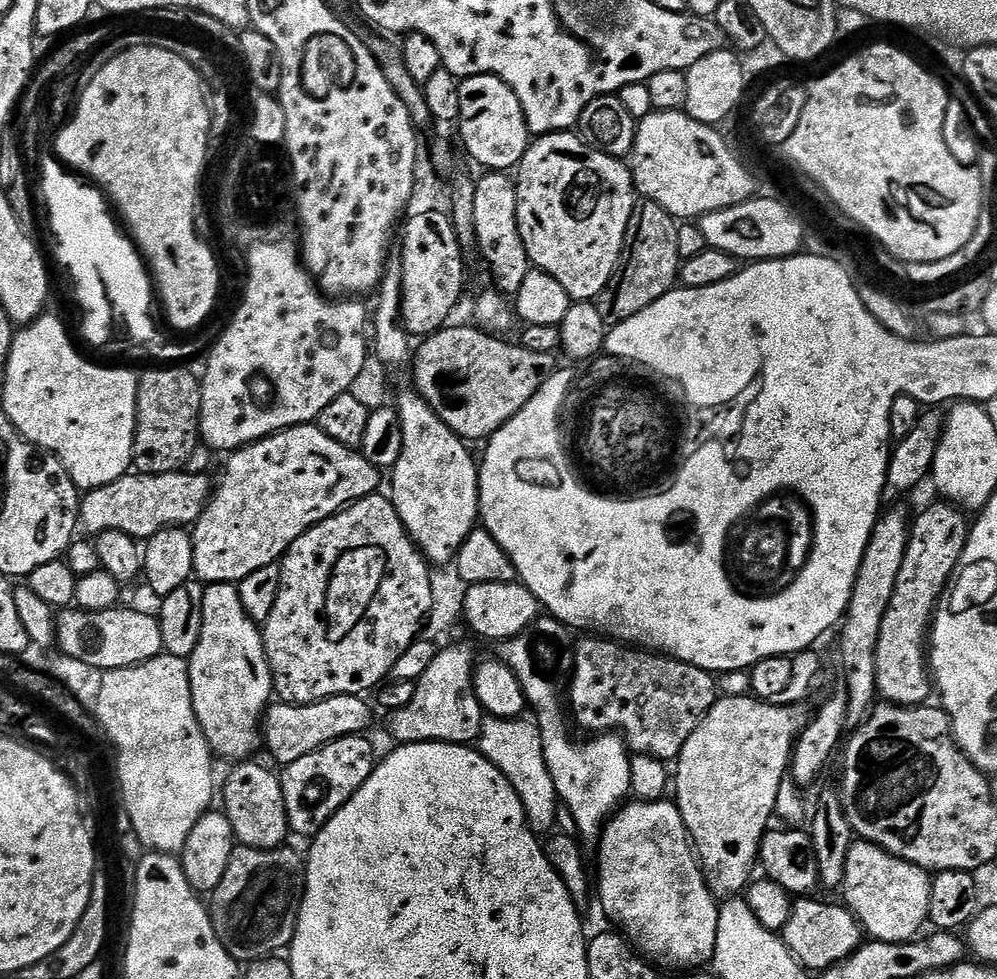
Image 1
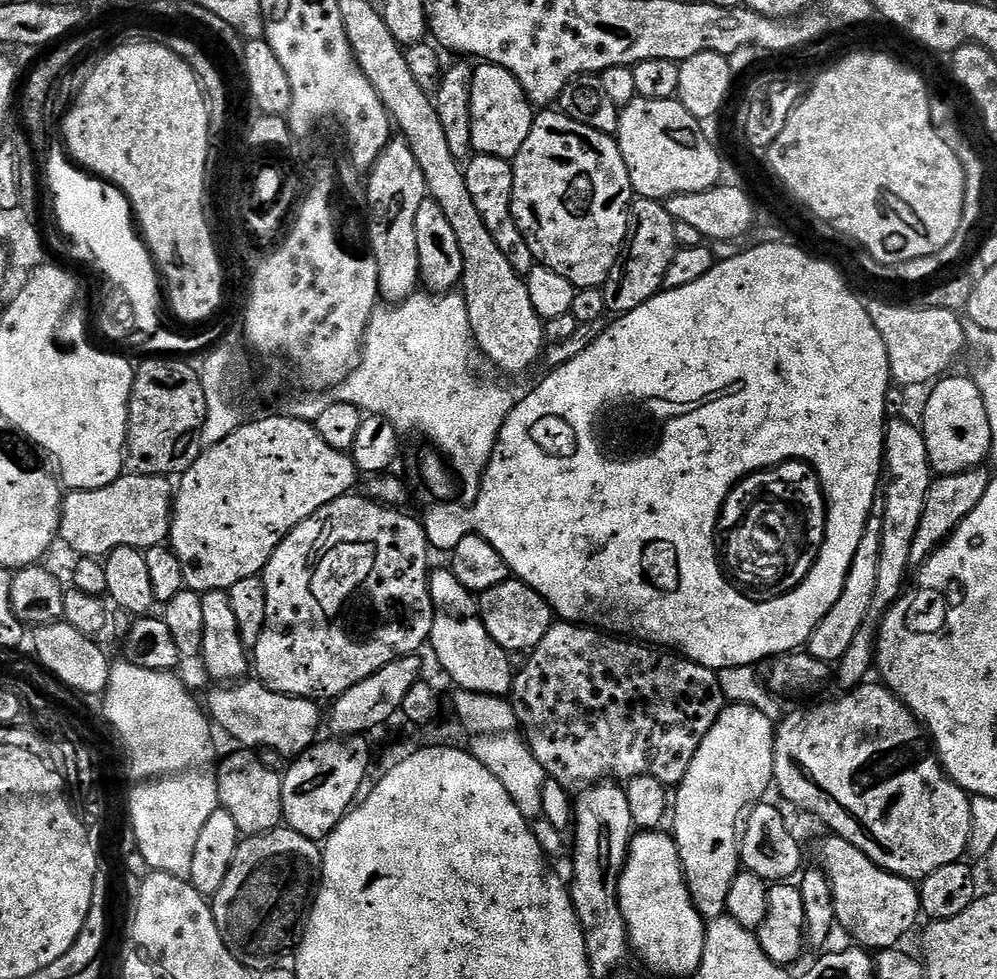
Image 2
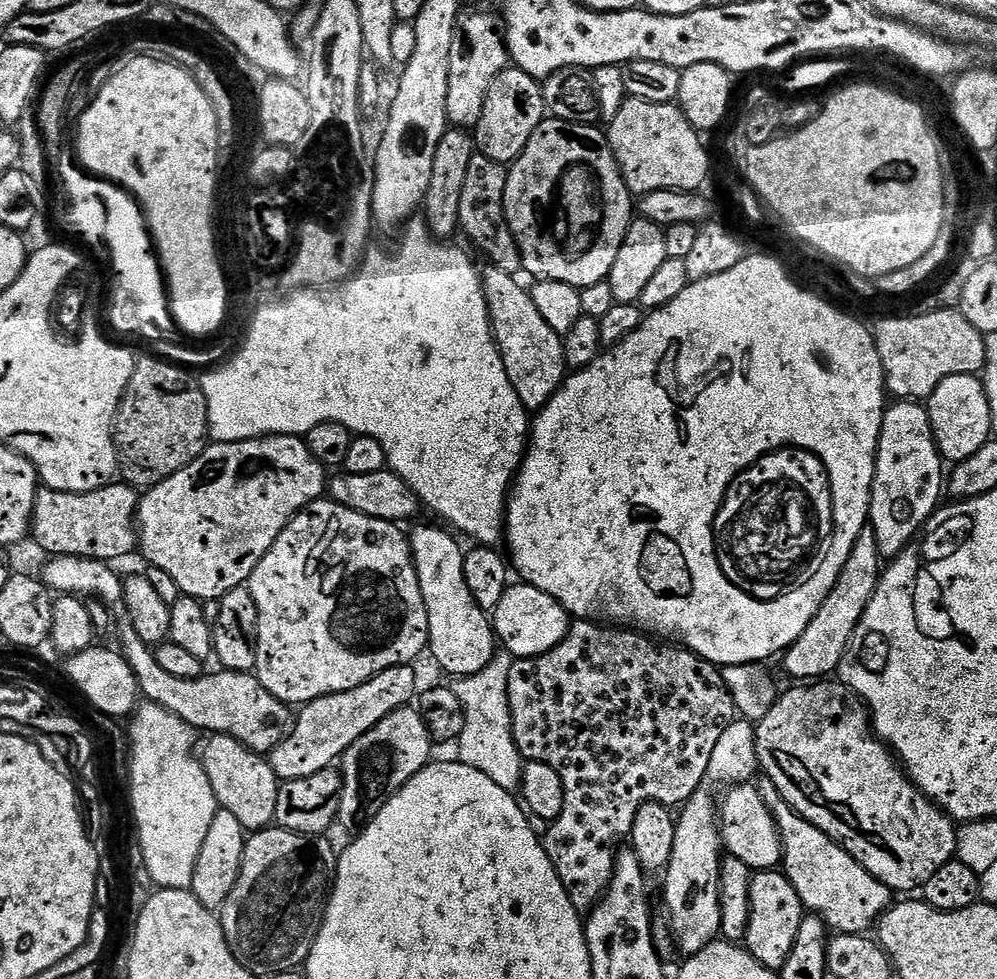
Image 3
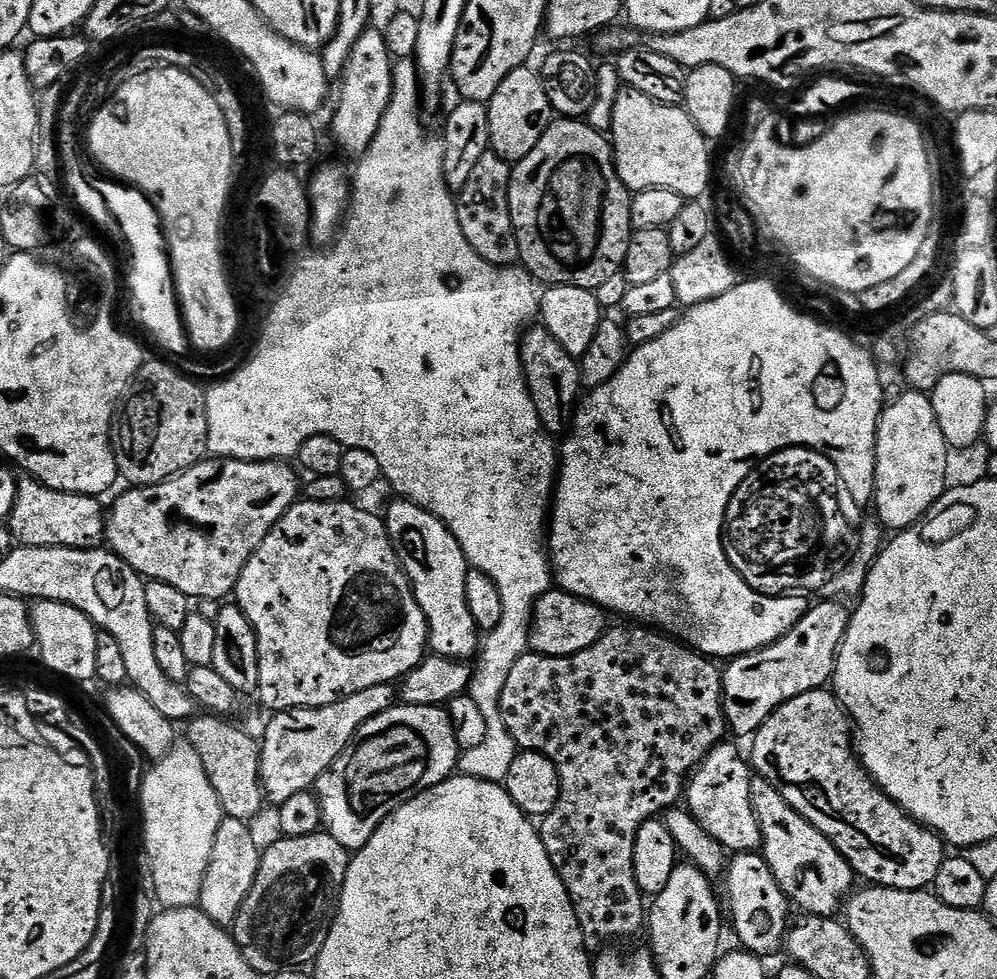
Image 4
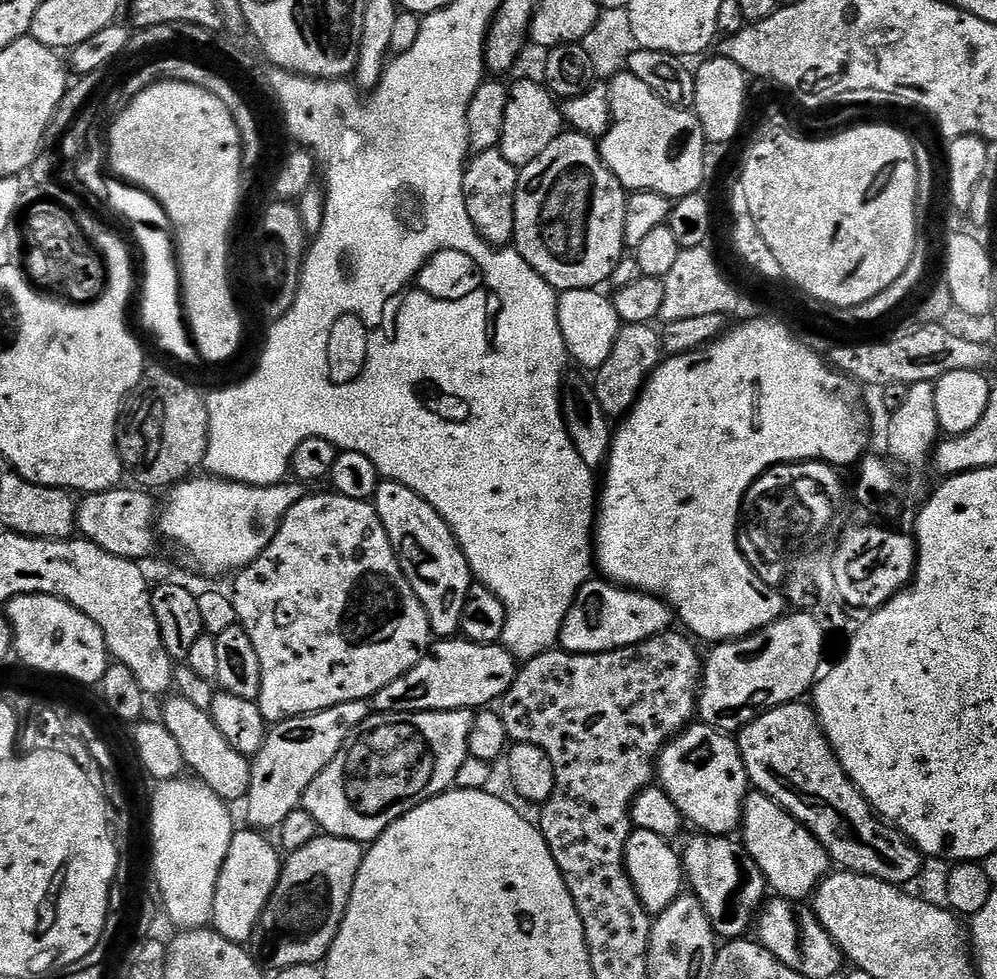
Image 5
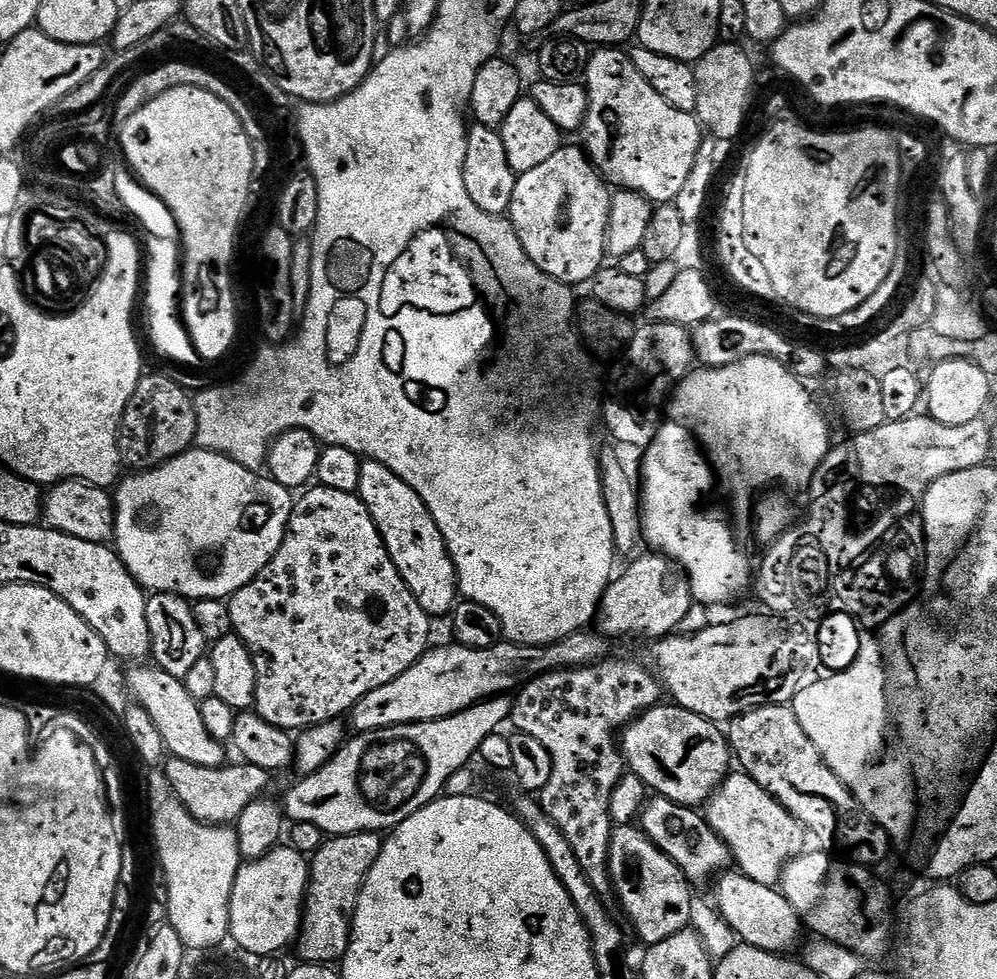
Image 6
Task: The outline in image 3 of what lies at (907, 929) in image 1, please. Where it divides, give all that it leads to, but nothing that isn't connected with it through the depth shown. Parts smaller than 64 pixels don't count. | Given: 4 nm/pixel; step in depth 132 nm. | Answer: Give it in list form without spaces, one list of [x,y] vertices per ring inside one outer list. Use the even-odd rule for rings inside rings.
[[[761,775],[755,781],[754,786],[760,792],[762,802],[766,802],[770,814],[776,820],[780,841],[784,844],[782,871],[794,886],[794,890],[800,901],[804,903],[805,909],[809,913],[819,916],[833,933],[846,936],[858,936],[867,933],[868,927],[871,924],[873,927],[893,903],[894,893],[892,889],[887,888],[882,882],[878,882],[878,878],[871,876],[845,848],[841,848],[829,836],[822,834],[822,830],[818,830],[810,822],[803,820],[786,802],[786,798],[782,798],[778,786],[774,786],[774,782],[769,776]]]

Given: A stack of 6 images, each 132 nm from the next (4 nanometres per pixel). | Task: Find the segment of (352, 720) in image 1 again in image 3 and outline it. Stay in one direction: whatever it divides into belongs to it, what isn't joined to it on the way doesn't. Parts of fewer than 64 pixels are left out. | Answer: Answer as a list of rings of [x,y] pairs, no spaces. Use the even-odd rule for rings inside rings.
[[[132,623],[122,624],[122,655],[136,675],[136,683],[145,701],[170,710],[170,714],[182,718],[182,722],[196,729],[197,733],[229,736],[245,744],[252,752],[271,753],[284,741],[294,723],[293,709],[274,698],[274,694],[270,694],[270,690],[266,690],[252,672],[215,670],[198,678],[174,678],[174,674],[166,674],[166,670],[158,666],[155,651],[134,634]]]

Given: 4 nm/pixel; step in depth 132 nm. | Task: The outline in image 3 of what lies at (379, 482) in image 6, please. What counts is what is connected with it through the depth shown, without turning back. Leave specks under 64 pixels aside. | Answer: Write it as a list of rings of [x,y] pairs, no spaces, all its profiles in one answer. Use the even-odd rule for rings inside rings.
[[[416,528],[410,532],[412,561],[416,563],[428,611],[430,653],[440,663],[441,670],[449,672],[449,677],[463,678],[478,674],[478,670],[491,662],[498,651],[498,641],[489,613],[483,612],[478,602],[474,602],[474,594],[470,594],[470,586],[466,586],[465,549],[460,548],[461,541],[451,531],[440,528]]]

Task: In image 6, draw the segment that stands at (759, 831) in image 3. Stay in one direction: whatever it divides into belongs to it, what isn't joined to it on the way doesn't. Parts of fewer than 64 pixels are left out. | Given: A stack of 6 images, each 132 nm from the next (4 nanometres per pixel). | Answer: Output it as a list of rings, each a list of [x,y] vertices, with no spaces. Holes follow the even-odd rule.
[[[661,702],[656,705],[655,708],[647,708],[643,716],[636,717],[627,728],[623,729],[622,732],[622,751],[624,753],[624,759],[627,767],[630,769],[631,775],[636,776],[642,781],[655,795],[665,796],[674,801],[675,804],[684,804],[688,808],[696,808],[697,806],[707,805],[708,799],[716,793],[716,789],[720,787],[720,783],[724,781],[725,776],[729,775],[730,767],[733,763],[734,757],[728,746],[728,737],[722,731],[719,723],[702,718],[698,714],[694,714],[690,710],[681,708],[679,704],[675,702]]]

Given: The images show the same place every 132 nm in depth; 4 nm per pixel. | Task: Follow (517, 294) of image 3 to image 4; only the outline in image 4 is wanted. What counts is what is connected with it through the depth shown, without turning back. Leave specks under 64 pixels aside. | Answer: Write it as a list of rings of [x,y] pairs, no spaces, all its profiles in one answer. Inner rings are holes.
[[[533,327],[522,340],[520,359],[524,361],[524,376],[528,379],[528,389],[532,391],[532,400],[536,403],[545,432],[564,434],[569,431],[574,419],[573,409],[577,407],[582,396],[580,365],[577,357],[566,354],[566,350],[558,346],[558,342],[548,333],[547,328],[536,327]]]

